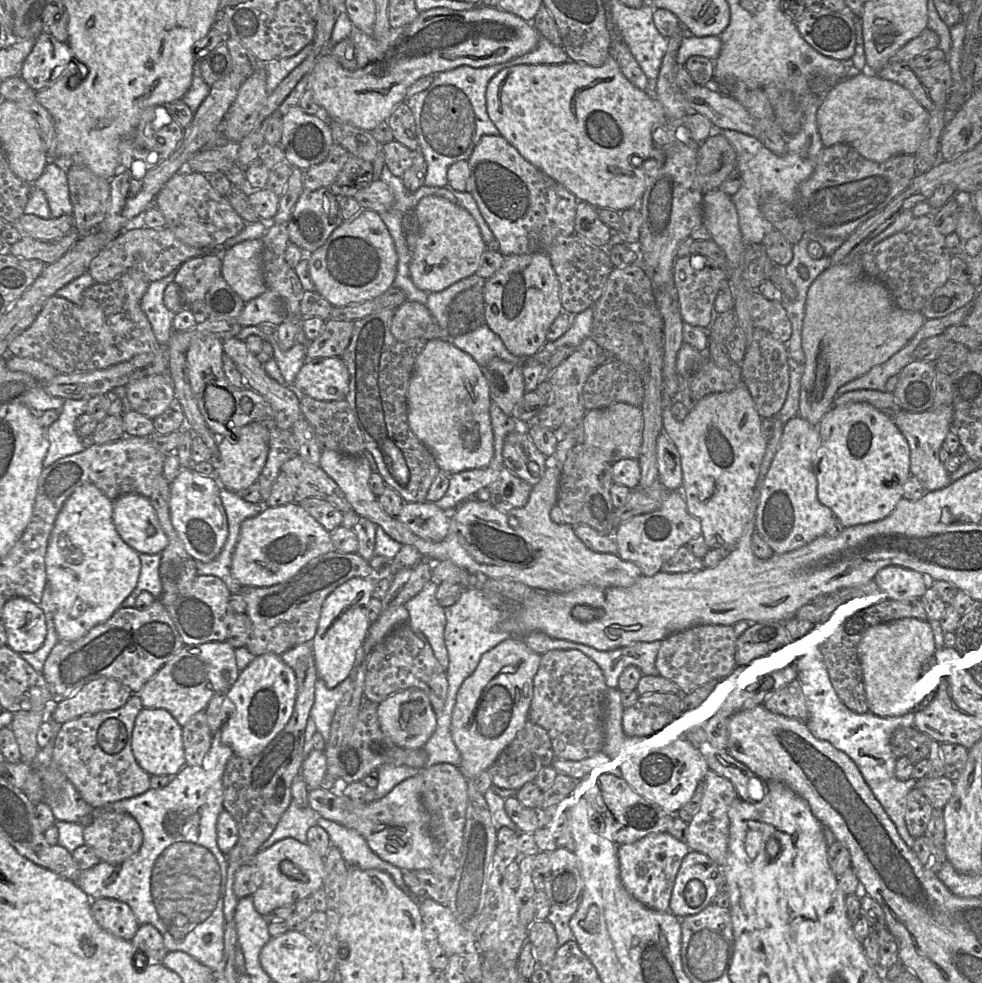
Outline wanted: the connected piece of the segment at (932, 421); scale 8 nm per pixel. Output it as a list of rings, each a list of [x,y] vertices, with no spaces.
[[[940,406],[920,413],[901,409],[894,415],[889,415],[908,442],[911,475],[916,476],[927,491],[939,490],[952,483],[950,473],[940,461],[939,452],[948,433],[952,430],[953,413],[952,406]]]

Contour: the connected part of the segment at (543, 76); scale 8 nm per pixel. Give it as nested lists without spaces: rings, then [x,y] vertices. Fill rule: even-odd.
[[[609,54],[601,66],[590,66],[585,63],[568,61],[561,64],[520,64],[499,71],[488,83],[486,89],[487,112],[504,137],[527,161],[541,170],[550,178],[564,186],[578,201],[584,201],[595,208],[608,208],[622,212],[635,208],[641,201],[648,187],[649,179],[653,177],[664,164],[666,157],[653,142],[653,126],[664,117],[662,104],[647,91],[635,87],[621,72],[617,61]]]

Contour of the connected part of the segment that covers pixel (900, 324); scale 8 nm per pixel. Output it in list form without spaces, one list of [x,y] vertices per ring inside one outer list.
[[[861,254],[847,263],[829,266],[808,289],[802,329],[805,363],[798,415],[812,425],[819,425],[833,406],[841,386],[887,361],[926,320],[921,312],[899,308],[888,288],[864,273],[860,257]]]

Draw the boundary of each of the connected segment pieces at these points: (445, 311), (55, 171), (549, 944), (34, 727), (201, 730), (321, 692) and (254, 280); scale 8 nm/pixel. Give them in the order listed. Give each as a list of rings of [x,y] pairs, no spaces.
[[[473,274],[454,283],[443,291],[428,293],[426,307],[441,329],[446,330],[448,327],[449,306],[455,296],[479,283],[483,283],[484,281],[485,280],[476,274]]]
[[[49,162],[42,175],[32,185],[45,193],[52,218],[73,214],[68,175],[55,162]]]
[[[534,919],[528,930],[528,938],[534,946],[538,966],[548,966],[558,948],[557,934],[548,919]]]
[[[20,711],[14,714],[10,725],[19,749],[21,761],[32,764],[40,749],[37,743],[37,733],[43,723],[43,712]]]
[[[205,710],[197,712],[182,727],[185,765],[201,765],[211,747],[212,738],[213,734],[208,726]]]
[[[348,677],[332,689],[327,688],[322,679],[316,680],[315,699],[310,710],[310,718],[316,725],[316,731],[322,735],[325,745],[329,740],[330,726],[335,710],[350,686],[351,678]]]
[[[262,239],[246,240],[222,253],[222,277],[245,303],[268,288],[263,273]]]

